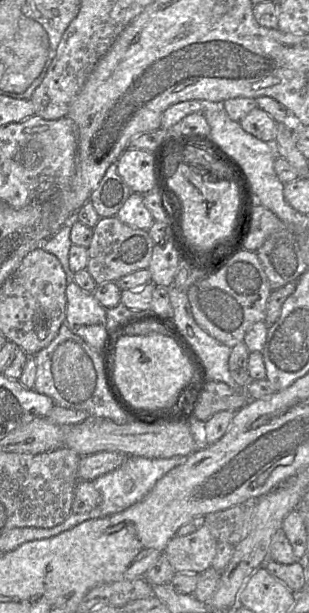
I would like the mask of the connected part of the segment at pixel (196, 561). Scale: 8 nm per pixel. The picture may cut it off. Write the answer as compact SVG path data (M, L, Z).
M204 524L185 536L173 536L164 554L176 573L202 573L212 566L218 541Z

